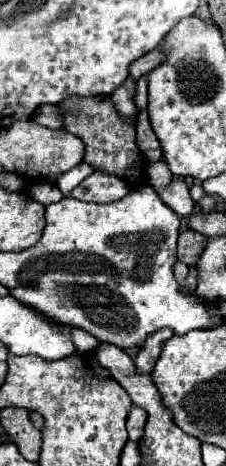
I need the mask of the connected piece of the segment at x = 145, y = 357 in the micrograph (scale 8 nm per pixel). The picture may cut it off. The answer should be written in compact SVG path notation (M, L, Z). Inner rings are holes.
M163 328L163 330L157 330L155 334L151 334L151 336L147 338L147 342L141 346L141 350L139 350L137 358L135 358L135 368L137 368L137 372L149 374L149 372L153 370L155 360L157 360L159 352L161 352L161 344L163 344L165 340L169 340L171 336L173 336L173 332L171 332L169 328Z

